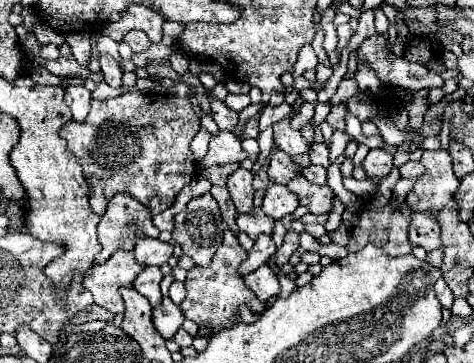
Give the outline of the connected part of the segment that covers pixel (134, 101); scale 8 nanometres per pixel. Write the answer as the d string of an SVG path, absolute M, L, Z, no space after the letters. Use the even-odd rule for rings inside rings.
M191 86L189 96L178 98L169 94L157 94L157 92L123 92L117 98L111 100L93 100L91 110L85 118L85 122L69 122L59 130L59 136L67 140L67 148L77 156L79 164L83 166L83 172L91 186L91 202L93 210L97 214L105 214L107 202L117 192L127 192L133 198L137 198L141 204L145 204L151 214L159 214L167 210L175 196L181 192L185 184L191 182L191 178L197 172L197 162L193 158L193 152L189 148L193 136L199 132L199 120L195 118L195 112L191 108L191 94L195 94L195 88Z

